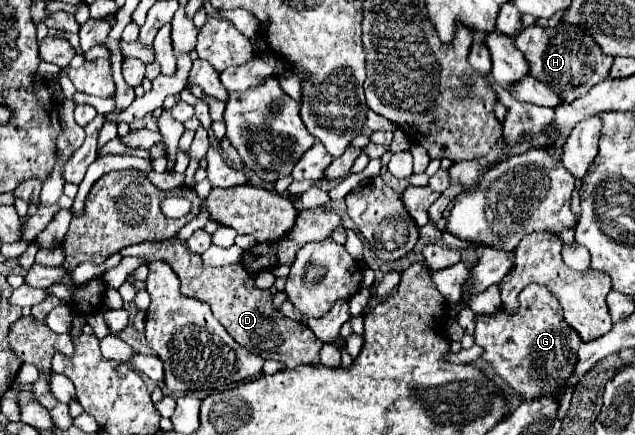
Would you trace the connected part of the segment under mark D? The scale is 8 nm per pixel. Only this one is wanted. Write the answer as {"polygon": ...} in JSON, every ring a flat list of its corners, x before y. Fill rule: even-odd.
{"polygon":[[177,238,165,242,145,242,129,246,125,250,125,256,141,256,145,264,153,264,157,260,167,262,181,280,181,292,189,298,207,302,213,310,213,316,225,326,225,330,233,336,233,340,245,346,247,350,255,352,257,356,265,360,269,358,283,362,287,368,295,368,299,364,319,364,319,350,323,342,305,324,281,316,279,310,271,306,271,292,259,290,241,264,221,268,205,266,201,256,189,252,185,240]]}

